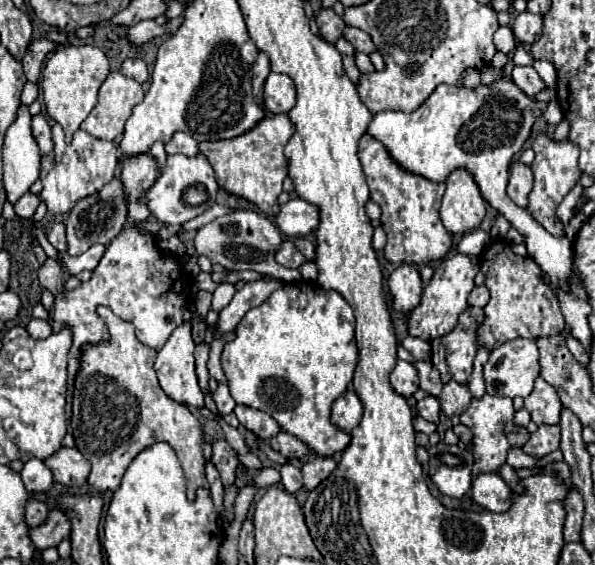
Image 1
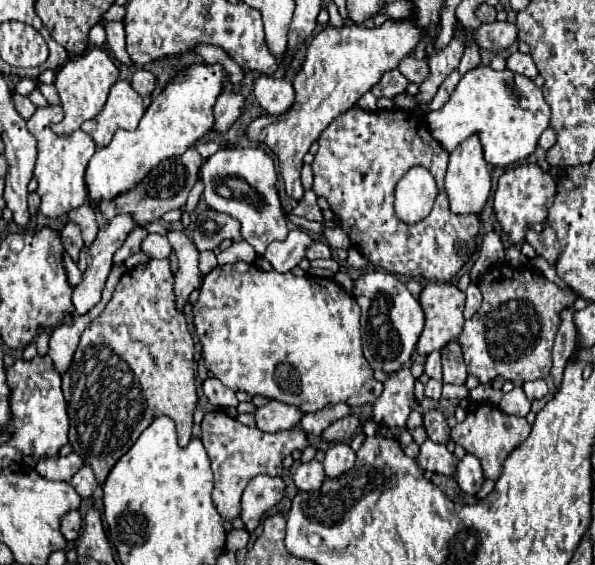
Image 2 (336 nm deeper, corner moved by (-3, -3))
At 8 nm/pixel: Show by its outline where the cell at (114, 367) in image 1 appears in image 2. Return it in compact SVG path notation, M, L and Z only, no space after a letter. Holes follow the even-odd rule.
M150 260L144 266L126 270L114 288L104 312L84 330L68 372L62 374L62 392L70 416L70 446L92 466L98 484L124 452L138 440L146 424L156 416L170 416L176 422L178 444L186 446L192 436L192 414L198 402L194 382L194 340L186 328L184 314L176 306L174 274L170 260Z

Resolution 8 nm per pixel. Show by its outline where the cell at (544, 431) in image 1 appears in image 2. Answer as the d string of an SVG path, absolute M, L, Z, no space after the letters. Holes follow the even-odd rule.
M480 404L480 406L472 406L466 414L466 420L458 422L452 428L452 440L456 444L462 444L466 448L466 452L474 454L480 460L486 478L496 480L500 476L500 468L502 468L508 452L512 452L512 448L516 448L516 444L524 442L528 438L528 432L530 432L530 424L526 422L526 418L508 416L492 404Z

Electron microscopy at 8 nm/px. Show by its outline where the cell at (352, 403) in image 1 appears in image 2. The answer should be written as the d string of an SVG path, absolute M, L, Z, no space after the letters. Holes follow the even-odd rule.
M332 404L332 406L326 406L318 412L310 412L310 414L304 414L302 420L300 420L300 426L308 432L308 434L316 434L320 436L332 422L344 418L350 414L350 406L348 404Z

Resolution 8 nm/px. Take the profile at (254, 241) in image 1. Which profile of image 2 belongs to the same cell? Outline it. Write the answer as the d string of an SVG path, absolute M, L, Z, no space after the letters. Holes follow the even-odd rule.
M206 208L196 218L196 228L192 232L192 242L200 252L218 248L224 240L242 240L240 236L240 222L228 214L216 212Z

